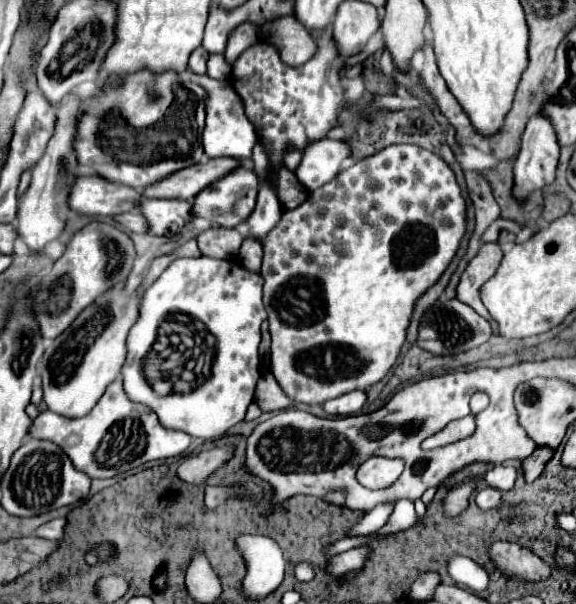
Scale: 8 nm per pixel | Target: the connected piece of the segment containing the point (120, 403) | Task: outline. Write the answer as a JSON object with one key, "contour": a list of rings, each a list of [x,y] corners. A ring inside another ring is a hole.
{"contour":[[[122,379],[112,381],[104,395],[100,397],[100,401],[94,405],[94,409],[78,419],[68,419],[68,417],[58,417],[58,413],[52,411],[42,411],[30,427],[30,437],[42,437],[46,441],[54,441],[56,445],[60,445],[64,449],[64,453],[70,457],[70,461],[74,463],[74,467],[82,473],[88,473],[88,477],[92,479],[110,479],[116,477],[120,473],[126,473],[130,469],[140,467],[146,461],[154,461],[154,459],[166,459],[166,457],[176,457],[180,453],[184,453],[192,441],[192,437],[188,433],[182,431],[174,431],[174,429],[166,429],[160,421],[158,415],[144,403],[132,403],[128,399],[128,395],[124,393],[122,387]],[[98,459],[108,459],[108,465],[100,465]]]}

